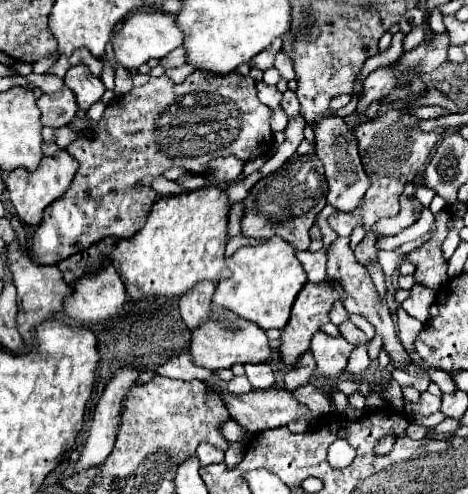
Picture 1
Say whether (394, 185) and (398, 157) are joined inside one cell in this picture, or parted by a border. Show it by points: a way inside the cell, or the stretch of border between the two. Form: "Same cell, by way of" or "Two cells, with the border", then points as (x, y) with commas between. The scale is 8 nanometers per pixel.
Same cell, by way of (397, 171)

